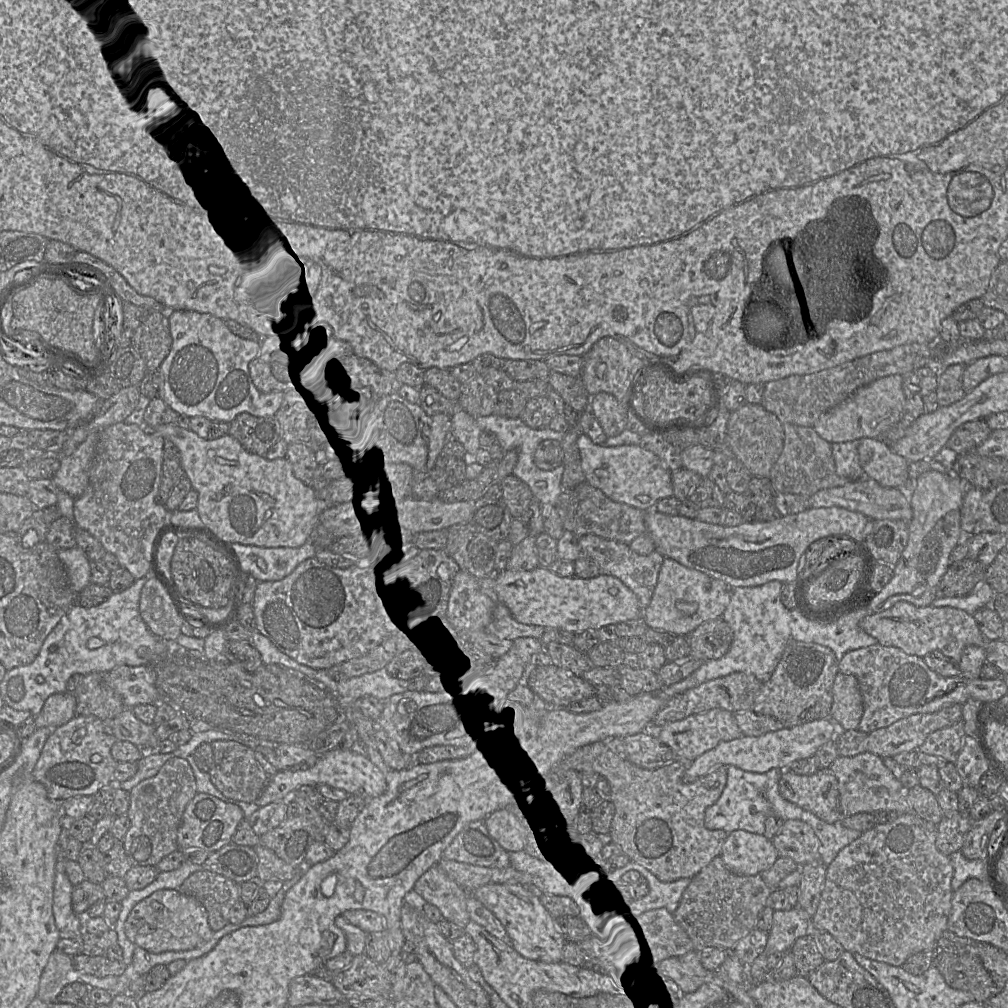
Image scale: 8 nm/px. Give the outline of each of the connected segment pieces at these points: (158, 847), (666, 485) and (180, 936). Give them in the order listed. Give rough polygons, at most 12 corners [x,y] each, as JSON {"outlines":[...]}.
{"outlines":[[[173,757],[129,793],[122,840],[132,866],[179,849],[184,811],[198,793]],[[577,439],[585,481],[642,511],[673,496],[671,471],[640,445]],[[179,889],[138,902],[125,934],[151,953],[185,951],[214,931]]]}

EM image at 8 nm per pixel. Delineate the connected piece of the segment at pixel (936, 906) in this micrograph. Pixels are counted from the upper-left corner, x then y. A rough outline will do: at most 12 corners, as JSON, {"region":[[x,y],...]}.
{"region":[[916,813],[826,867],[812,934],[903,966],[948,930],[954,869]]}

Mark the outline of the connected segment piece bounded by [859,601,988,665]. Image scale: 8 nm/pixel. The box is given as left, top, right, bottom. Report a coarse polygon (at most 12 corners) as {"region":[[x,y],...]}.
{"region":[[898,601],[859,626],[883,646],[959,663],[988,642],[973,615]]}

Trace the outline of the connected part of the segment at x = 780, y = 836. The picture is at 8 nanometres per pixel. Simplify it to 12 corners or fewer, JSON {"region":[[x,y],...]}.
{"region":[[785,820],[771,840],[799,867],[820,861],[810,825]]}

